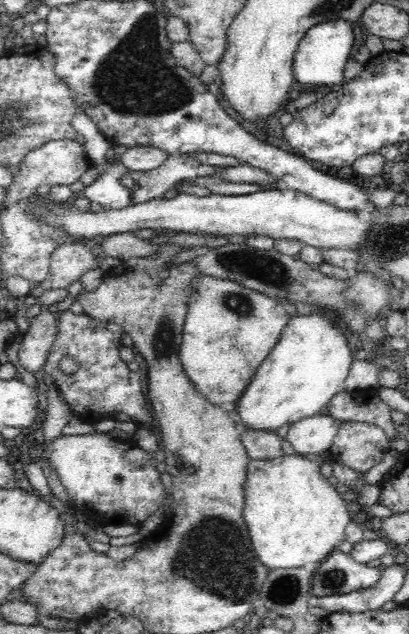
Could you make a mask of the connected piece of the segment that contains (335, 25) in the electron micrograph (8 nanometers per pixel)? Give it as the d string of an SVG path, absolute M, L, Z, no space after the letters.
M342 17L315 24L300 40L299 48L294 55L294 80L302 84L340 84L344 80L344 66L350 58L355 36L352 24Z

